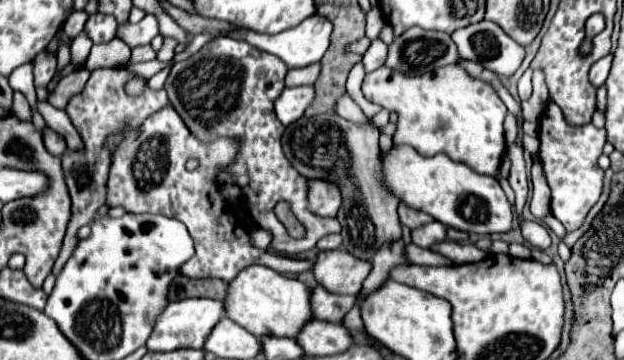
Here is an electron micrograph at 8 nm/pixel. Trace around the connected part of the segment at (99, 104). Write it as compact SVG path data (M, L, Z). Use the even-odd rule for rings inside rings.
M100 68L94 70L90 80L86 82L86 88L74 96L68 106L66 112L74 124L74 128L80 132L82 140L84 140L84 150L82 152L66 152L62 156L62 168L64 168L64 176L66 176L66 186L70 190L70 198L72 198L72 216L64 234L64 244L62 250L58 254L58 258L68 260L76 248L76 242L68 242L74 240L78 228L90 224L98 210L106 204L106 178L108 178L108 170L110 170L110 162L112 162L112 154L108 148L104 148L104 140L108 134L124 128L124 124L128 124L128 132L134 132L150 114L158 112L162 106L168 104L166 92L164 90L150 90L146 88L144 94L140 96L128 96L124 92L124 84L132 78L132 72L128 72L126 68Z

